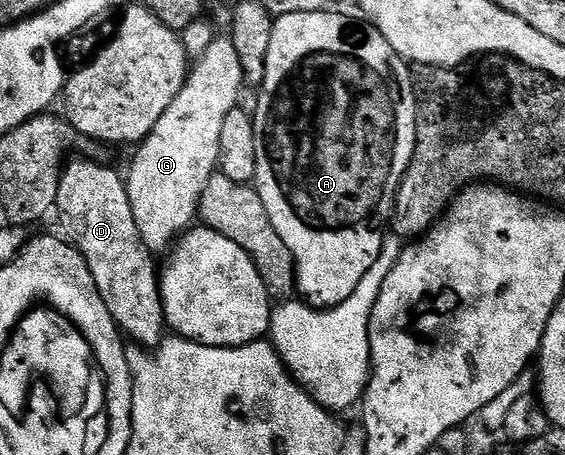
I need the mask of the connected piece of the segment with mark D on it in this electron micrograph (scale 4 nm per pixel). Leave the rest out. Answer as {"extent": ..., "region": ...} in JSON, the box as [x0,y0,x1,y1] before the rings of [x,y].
{"extent":[55,160,165,346],"region":[[[68,160],[63,166],[63,174],[57,187],[55,209],[59,213],[60,223],[63,224],[62,232],[69,238],[70,244],[79,250],[85,263],[89,263],[89,269],[93,271],[93,283],[97,283],[97,291],[101,291],[101,299],[105,299],[105,307],[109,307],[109,315],[113,315],[119,332],[130,340],[132,337],[136,346],[158,345],[165,337],[163,300],[159,294],[160,274],[157,272],[157,265],[155,269],[156,258],[149,247],[145,247],[141,231],[137,231],[133,207],[129,207],[127,182],[121,173],[107,165],[98,165],[95,161]]]}

